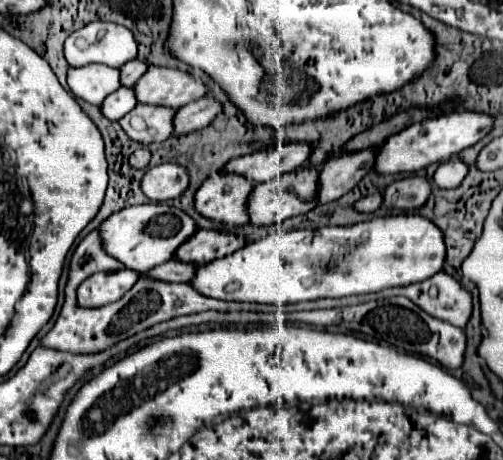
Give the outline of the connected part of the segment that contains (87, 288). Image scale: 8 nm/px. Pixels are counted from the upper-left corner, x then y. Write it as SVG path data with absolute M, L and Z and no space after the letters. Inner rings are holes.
M121 269L115 273L95 273L87 277L77 289L77 301L81 307L101 307L121 299L139 279L133 269Z

